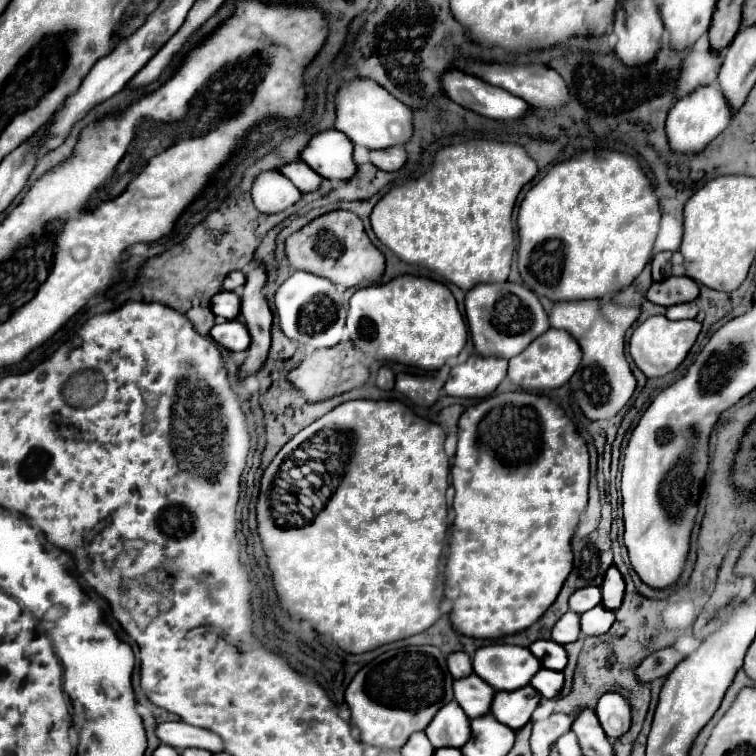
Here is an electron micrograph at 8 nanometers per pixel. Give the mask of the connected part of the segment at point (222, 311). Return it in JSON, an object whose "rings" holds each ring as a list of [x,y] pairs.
{"rings":[[[219,292],[213,296],[211,300],[211,306],[213,306],[213,314],[215,316],[223,316],[227,320],[233,320],[239,316],[239,308],[241,308],[241,298],[237,292]]]}

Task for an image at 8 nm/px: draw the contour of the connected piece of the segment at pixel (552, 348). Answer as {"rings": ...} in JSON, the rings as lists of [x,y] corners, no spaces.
{"rings":[[[549,328],[545,334],[535,338],[521,354],[509,360],[507,378],[527,392],[545,392],[545,390],[553,390],[553,388],[567,384],[573,372],[577,370],[579,362],[581,362],[581,348],[577,340],[573,340],[569,332]]]}

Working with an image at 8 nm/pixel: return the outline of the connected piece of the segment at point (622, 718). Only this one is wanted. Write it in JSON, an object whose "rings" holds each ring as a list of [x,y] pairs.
{"rings":[[[615,692],[603,694],[599,698],[595,714],[597,714],[607,738],[611,738],[611,740],[623,736],[631,726],[629,702],[621,694],[615,694]]]}

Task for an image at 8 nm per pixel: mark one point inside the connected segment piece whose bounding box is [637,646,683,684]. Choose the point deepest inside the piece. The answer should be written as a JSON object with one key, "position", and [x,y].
{"position":[659,664]}

